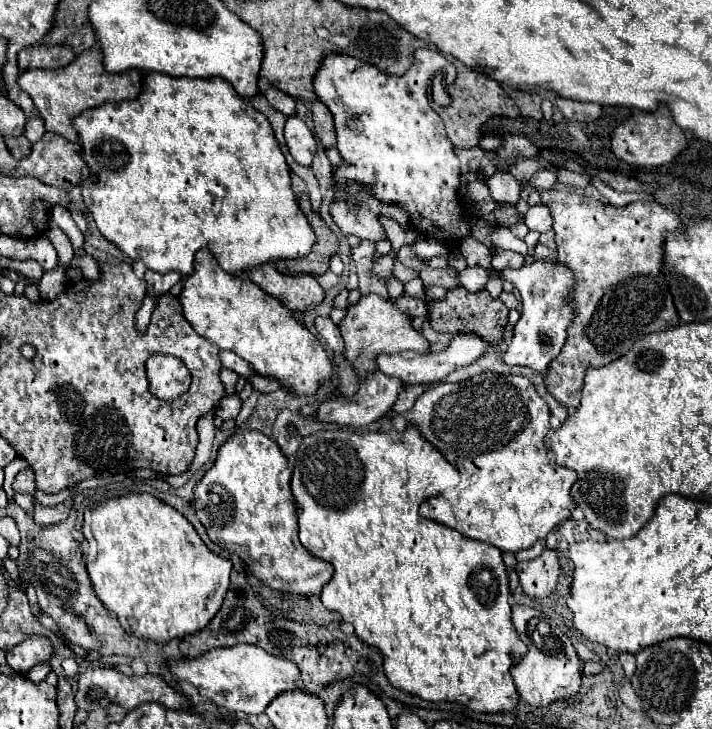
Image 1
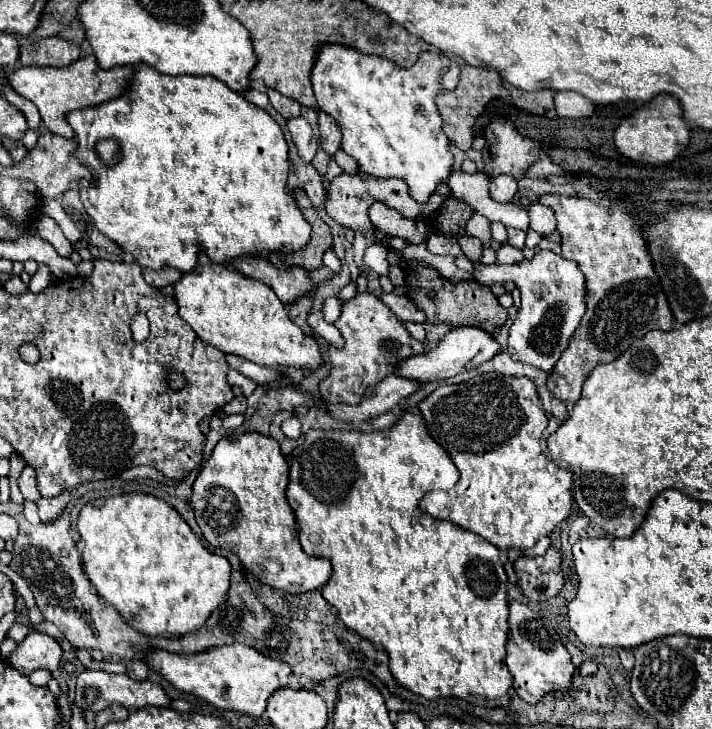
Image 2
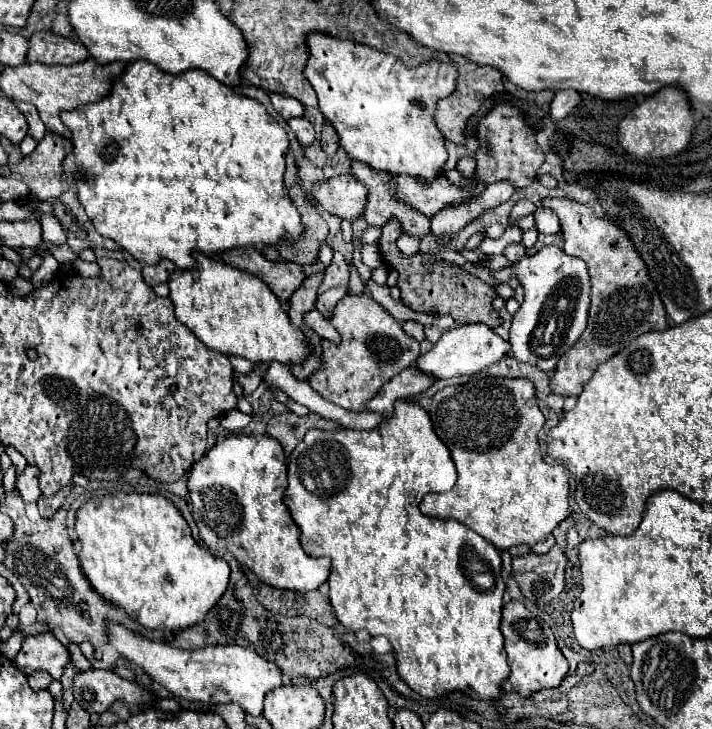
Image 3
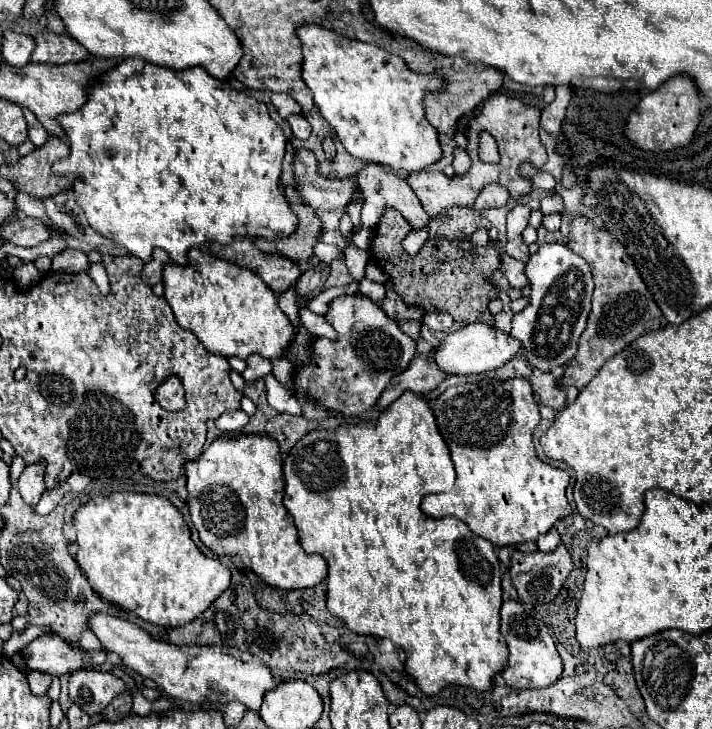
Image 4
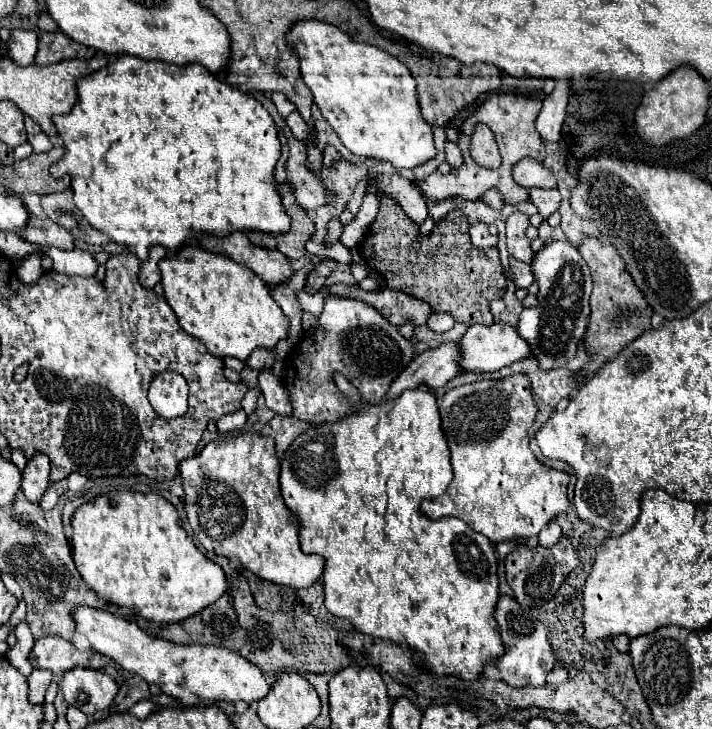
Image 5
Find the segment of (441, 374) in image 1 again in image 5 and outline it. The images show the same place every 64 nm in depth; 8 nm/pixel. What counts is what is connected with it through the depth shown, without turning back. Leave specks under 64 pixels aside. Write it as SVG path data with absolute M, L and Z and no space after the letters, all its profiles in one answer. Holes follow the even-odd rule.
M494 322L492 326L480 326L474 324L468 328L468 332L464 334L464 338L460 340L462 346L462 368L470 370L470 372L496 372L516 360L524 360L530 356L528 342L524 338L520 338L520 334L516 332L516 326L504 324L504 322Z

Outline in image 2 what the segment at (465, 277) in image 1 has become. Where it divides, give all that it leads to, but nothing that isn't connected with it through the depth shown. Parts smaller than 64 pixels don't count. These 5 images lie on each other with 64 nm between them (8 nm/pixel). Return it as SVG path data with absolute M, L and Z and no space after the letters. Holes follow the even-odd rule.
M540 250L532 260L522 260L520 264L478 266L474 270L474 280L484 286L492 286L496 282L504 284L512 280L520 288L522 306L510 326L508 350L512 354L512 360L536 366L550 374L564 348L568 348L576 328L580 328L586 312L586 280L580 272L580 266L574 264L574 260L566 260L552 250Z

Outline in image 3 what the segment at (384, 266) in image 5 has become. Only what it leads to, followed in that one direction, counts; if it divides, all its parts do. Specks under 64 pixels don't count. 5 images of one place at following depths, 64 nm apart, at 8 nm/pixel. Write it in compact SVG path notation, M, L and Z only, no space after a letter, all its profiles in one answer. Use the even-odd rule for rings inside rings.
M390 218L384 226L382 226L382 236L378 242L382 260L386 264L388 270L396 270L398 272L398 288L402 292L402 302L418 312L428 312L428 314L450 314L458 324L472 324L472 322L482 322L490 328L496 328L502 320L498 316L498 312L492 310L492 300L496 298L494 288L490 288L486 282L482 282L480 278L468 274L462 266L444 262L442 258L434 256L434 254L424 254L418 252L416 256L408 258L404 256L398 246L396 240L402 236L402 224L396 218Z

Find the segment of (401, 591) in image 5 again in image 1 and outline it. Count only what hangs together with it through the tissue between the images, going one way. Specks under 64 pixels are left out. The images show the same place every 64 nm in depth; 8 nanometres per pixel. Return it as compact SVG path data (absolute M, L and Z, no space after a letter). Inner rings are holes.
M408 426L404 432L392 432L394 440L388 440L388 432L334 432L334 430L320 430L310 436L306 436L294 454L294 470L292 470L292 496L296 500L296 514L300 524L300 542L302 546L318 556L324 558L334 566L332 580L322 588L322 602L328 610L334 610L342 616L344 622L350 622L354 626L356 636L370 644L380 648L384 654L384 672L392 686L416 694L424 700L450 700L460 702L470 710L478 712L510 712L518 704L518 692L514 686L514 680L510 676L510 666L514 656L522 656L526 652L526 644L518 640L516 630L510 622L510 590L508 590L508 574L506 566L502 562L502 552L498 548L492 548L492 544L480 544L476 540L468 540L462 532L454 532L454 528L448 528L446 524L422 518L418 514L418 506L428 500L430 496L436 496L444 492L446 488L454 488L460 482L460 472L438 452L436 446L428 444L416 428Z

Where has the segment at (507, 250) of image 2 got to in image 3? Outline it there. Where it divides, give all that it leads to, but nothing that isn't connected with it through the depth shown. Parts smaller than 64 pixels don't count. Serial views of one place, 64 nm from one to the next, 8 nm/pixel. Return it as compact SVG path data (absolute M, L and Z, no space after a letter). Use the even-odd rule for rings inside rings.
M512 242L512 244L508 244L506 246L506 250L504 250L504 256L508 258L508 260L512 260L512 262L518 262L518 260L522 260L524 256L526 256L526 246L524 244L516 244L516 242Z

